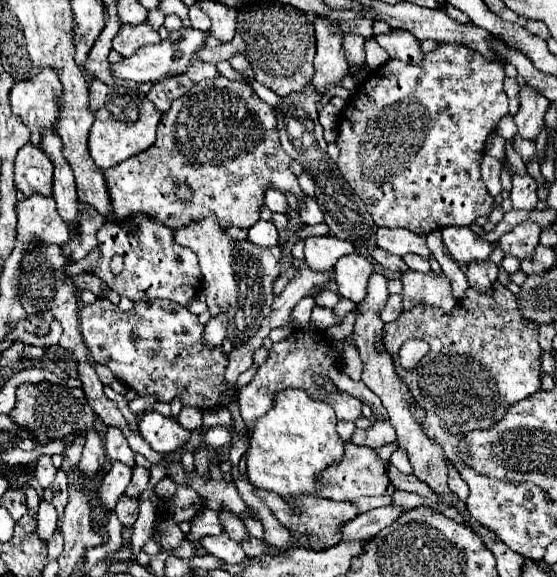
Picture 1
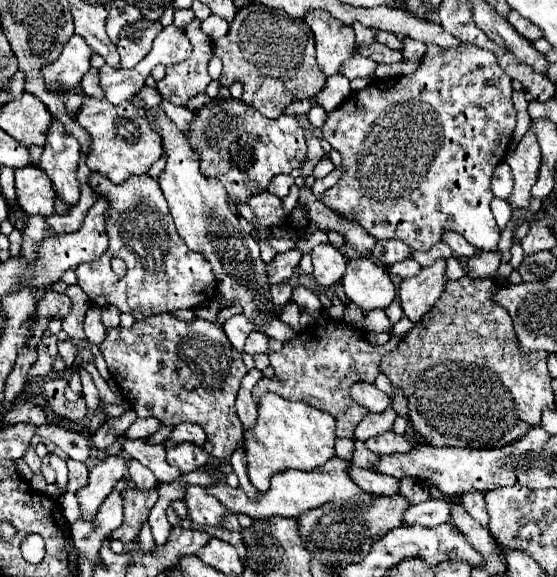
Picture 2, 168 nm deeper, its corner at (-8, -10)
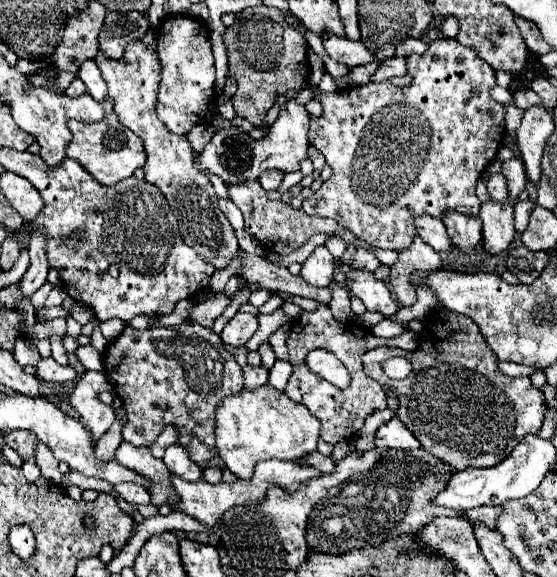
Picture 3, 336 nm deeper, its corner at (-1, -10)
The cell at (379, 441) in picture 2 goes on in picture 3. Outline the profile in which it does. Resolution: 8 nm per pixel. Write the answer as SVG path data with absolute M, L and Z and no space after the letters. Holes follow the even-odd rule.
M391 418L389 422L381 424L375 434L375 446L379 448L419 448L419 440L405 428L403 422Z

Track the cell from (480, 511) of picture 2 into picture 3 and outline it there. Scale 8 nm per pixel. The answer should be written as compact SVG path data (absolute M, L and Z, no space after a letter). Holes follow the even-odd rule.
M481 506L477 510L467 510L463 518L467 518L471 524L485 524L489 528L495 528L495 520L499 516L499 506Z

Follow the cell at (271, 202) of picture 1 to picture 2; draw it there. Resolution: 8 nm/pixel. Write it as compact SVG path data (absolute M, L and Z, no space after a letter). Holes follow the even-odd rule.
M274 176L274 180L270 180L270 184L268 184L266 190L270 194L276 194L276 196L284 198L288 194L288 190L290 190L292 184L294 184L294 178L292 176Z

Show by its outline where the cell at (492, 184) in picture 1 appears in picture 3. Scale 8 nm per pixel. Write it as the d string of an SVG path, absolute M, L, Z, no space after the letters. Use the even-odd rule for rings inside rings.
M491 174L487 178L487 190L493 200L505 200L507 198L507 184L501 174Z

